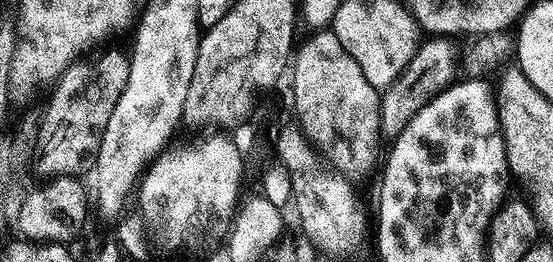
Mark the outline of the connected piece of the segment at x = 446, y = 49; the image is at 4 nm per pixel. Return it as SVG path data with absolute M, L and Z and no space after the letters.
M428 37L416 48L410 65L389 87L383 88L380 97L380 133L385 140L395 141L406 125L429 101L444 91L458 75L458 47L448 37Z

